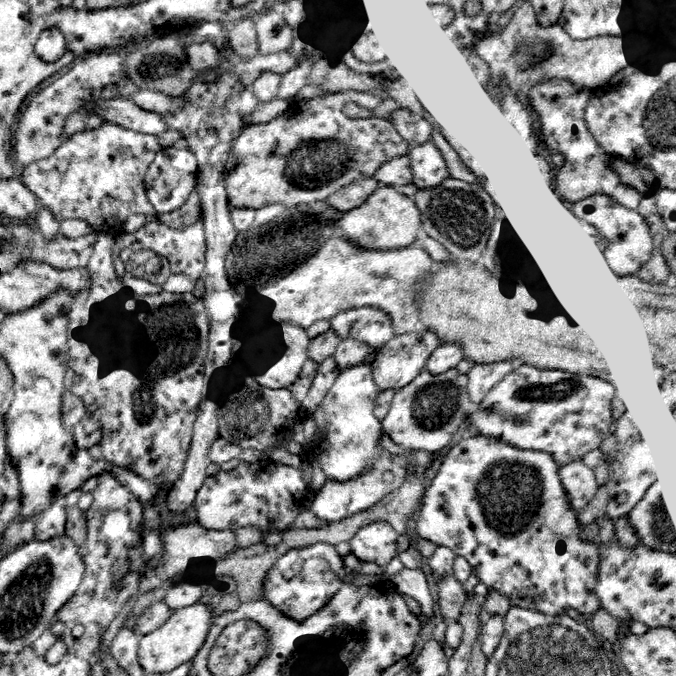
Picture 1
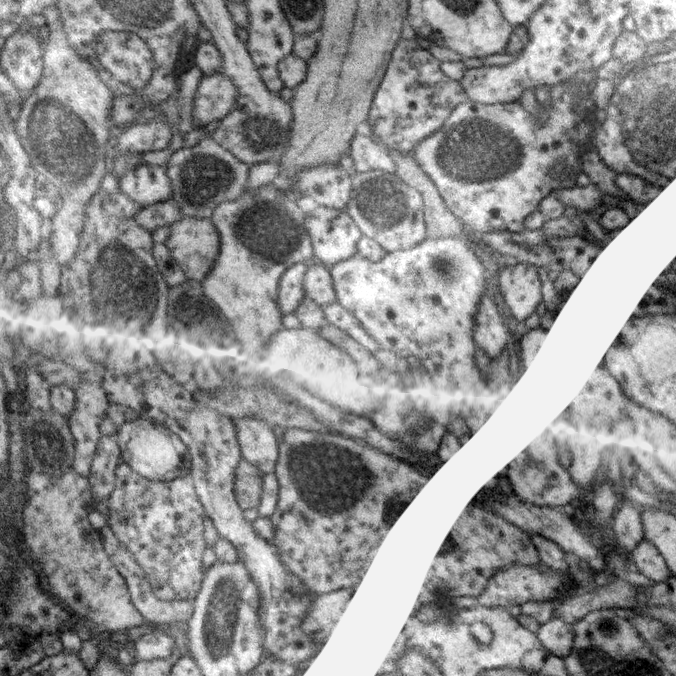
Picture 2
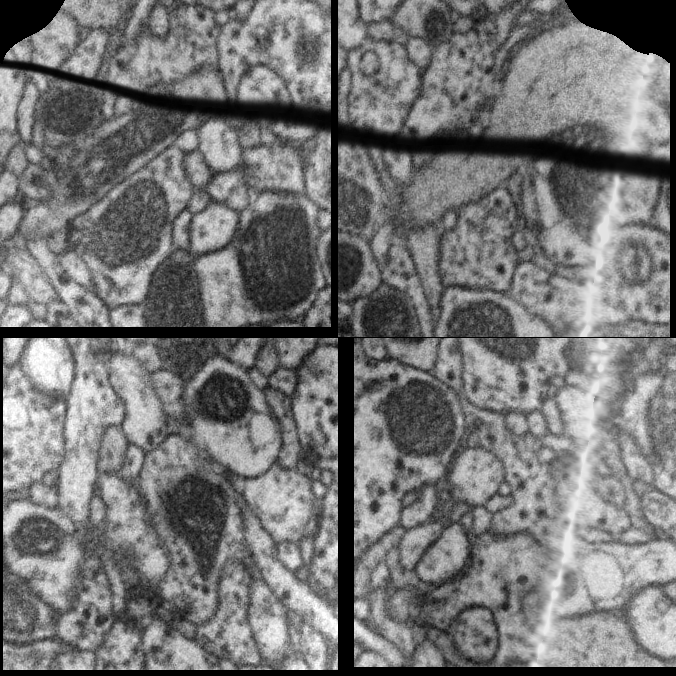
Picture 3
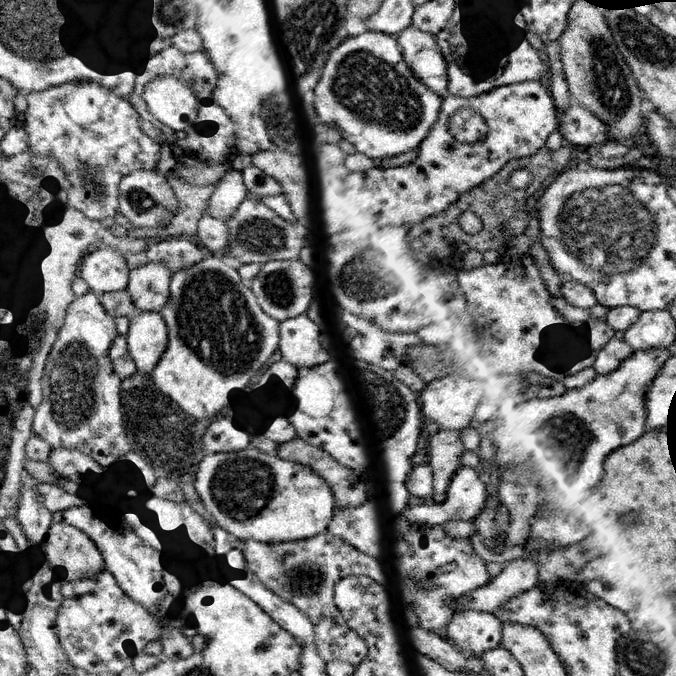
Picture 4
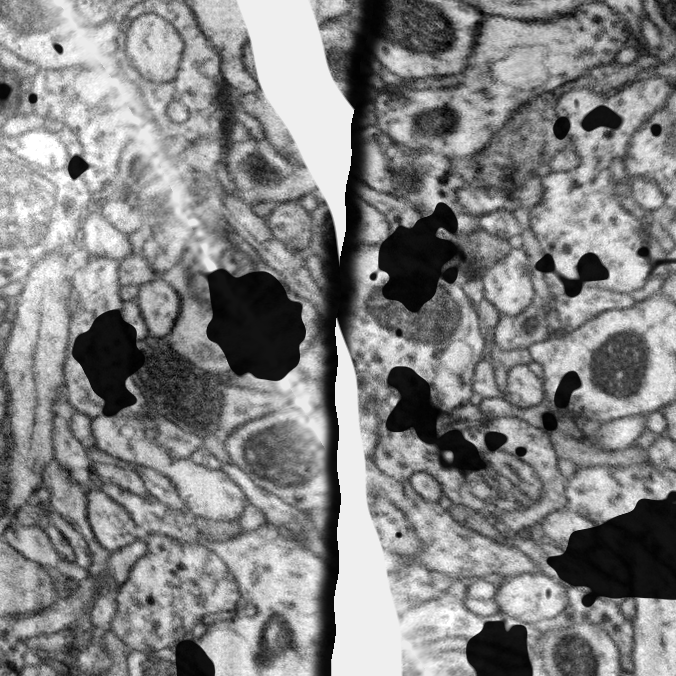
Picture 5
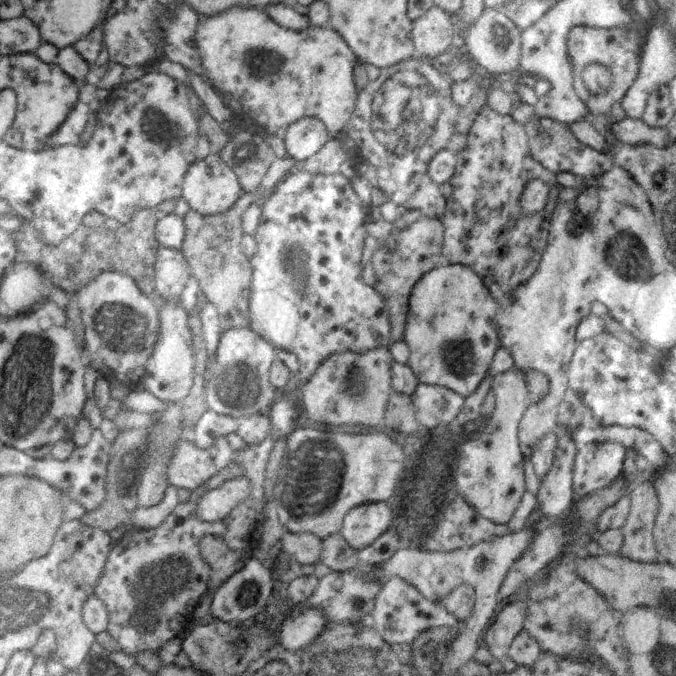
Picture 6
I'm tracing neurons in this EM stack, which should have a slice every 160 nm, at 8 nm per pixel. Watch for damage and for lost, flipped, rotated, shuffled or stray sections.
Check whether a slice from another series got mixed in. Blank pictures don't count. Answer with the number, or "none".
none

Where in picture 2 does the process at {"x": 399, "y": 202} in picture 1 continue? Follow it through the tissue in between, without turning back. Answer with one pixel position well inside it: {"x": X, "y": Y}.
{"x": 195, "y": 243}

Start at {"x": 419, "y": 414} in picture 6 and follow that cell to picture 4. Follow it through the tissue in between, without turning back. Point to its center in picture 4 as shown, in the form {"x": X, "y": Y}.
{"x": 224, "y": 435}

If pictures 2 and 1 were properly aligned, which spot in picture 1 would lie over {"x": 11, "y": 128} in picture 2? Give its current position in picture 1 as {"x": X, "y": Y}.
{"x": 531, "y": 10}

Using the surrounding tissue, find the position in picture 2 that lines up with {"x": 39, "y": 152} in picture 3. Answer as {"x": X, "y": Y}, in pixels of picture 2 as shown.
{"x": 0, "y": 274}

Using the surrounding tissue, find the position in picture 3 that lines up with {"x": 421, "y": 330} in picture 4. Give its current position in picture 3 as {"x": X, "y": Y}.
{"x": 502, "y": 393}

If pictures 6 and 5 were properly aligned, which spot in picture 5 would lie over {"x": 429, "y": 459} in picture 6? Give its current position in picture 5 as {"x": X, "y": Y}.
{"x": 181, "y": 386}

